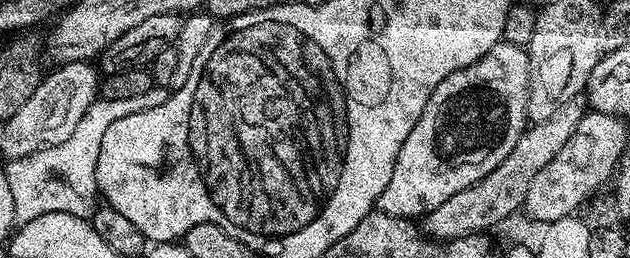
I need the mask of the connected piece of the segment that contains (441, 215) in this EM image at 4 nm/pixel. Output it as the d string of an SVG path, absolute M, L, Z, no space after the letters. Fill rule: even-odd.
M585 99L569 100L552 114L552 118L544 118L531 123L526 131L520 134L516 146L512 146L512 154L492 170L492 174L484 174L480 182L472 182L460 194L452 194L452 198L440 202L436 210L432 210L424 217L424 229L427 237L439 242L464 238L465 236L477 236L489 233L489 228L494 228L497 224L502 224L514 211L521 209L528 198L528 186L532 186L532 178L560 154L564 142L572 138L572 130L580 122L580 118L588 111Z

